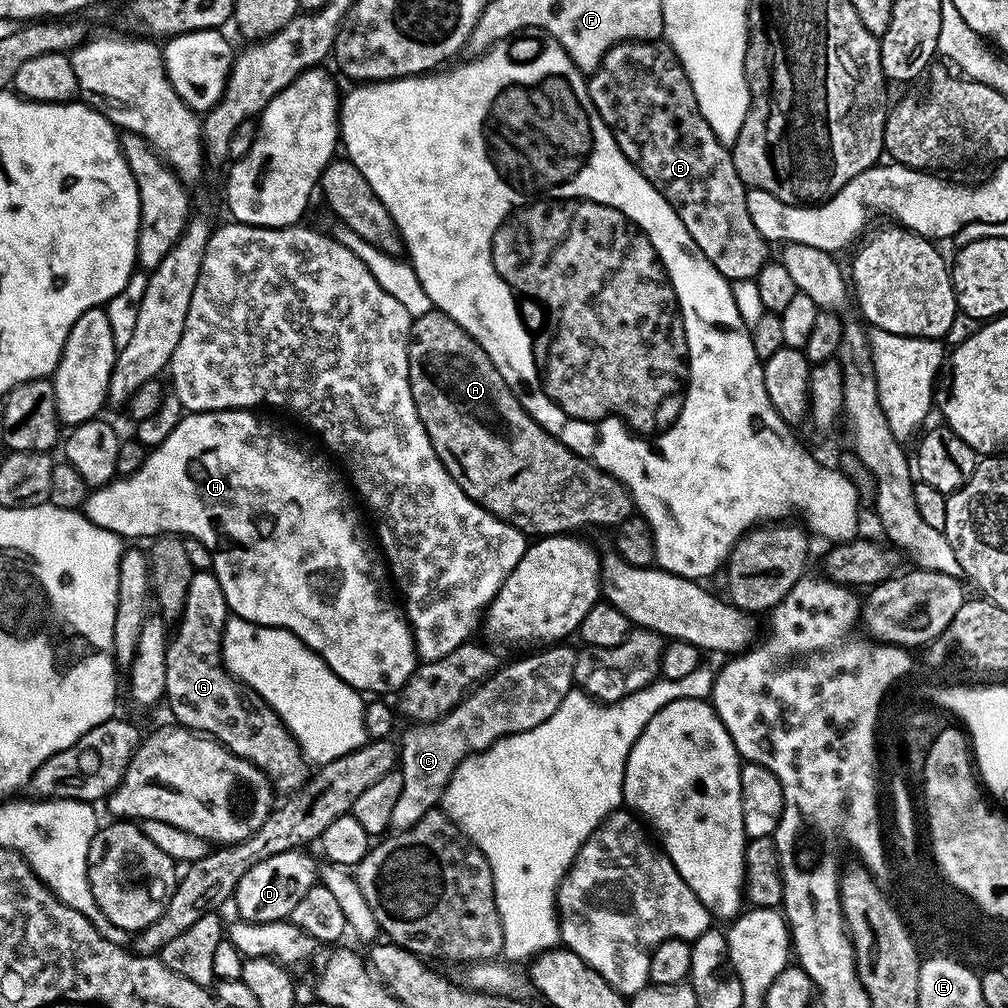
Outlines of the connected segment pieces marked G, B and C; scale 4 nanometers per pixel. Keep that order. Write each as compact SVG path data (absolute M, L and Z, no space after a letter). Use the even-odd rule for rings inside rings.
M210 570L193 571L190 590L186 594L184 603L184 613L180 615L171 633L166 650L166 690L164 691L166 705L168 704L169 710L172 711L171 719L180 727L212 737L236 756L246 758L251 764L258 766L258 770L262 770L272 781L273 789L280 791L281 788L281 793L291 793L302 787L308 779L309 761L304 759L300 751L300 743L292 737L286 725L276 715L276 711L224 667L222 655L224 624L229 618L228 603L222 594L222 586L216 575Z
M663 39L621 40L619 44L615 44L604 55L604 60L601 62L600 67L587 77L587 81L590 98L602 118L602 122L606 122L610 134L614 134L614 142L618 142L622 154L626 154L626 158L630 163L659 190L662 198L666 198L666 202L674 210L674 214L678 214L678 218L682 218L682 226L686 226L686 230L690 234L690 238L694 238L698 250L702 250L702 254L706 254L708 261L730 282L734 280L755 280L758 273L762 270L762 266L769 263L768 244L764 241L763 234L756 229L755 222L752 221L754 212L748 206L746 186L742 182L742 178L738 178L738 170L734 170L734 162L732 161L729 145L722 143L714 134L714 130L710 130L710 122L706 122L706 118L702 118L702 110L698 110L698 98L694 98L694 86L690 82L690 78L686 74L686 70L682 66L676 51Z
M560 642L533 651L536 653L525 660L505 663L487 680L477 684L457 708L447 712L440 720L412 726L404 736L404 748L402 744L402 767L399 769L402 794L390 818L395 831L401 832L414 826L422 814L433 811L443 801L445 786L456 767L468 756L485 752L495 740L525 732L550 718L552 709L563 702L576 683L574 666L577 649L567 648L566 645ZM516 704L520 712L516 712Z

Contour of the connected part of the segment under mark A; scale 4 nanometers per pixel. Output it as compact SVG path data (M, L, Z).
M433 310L413 319L412 331L408 341L408 377L410 378L410 390L414 398L414 406L418 410L418 418L434 446L434 454L438 454L438 458L442 462L442 466L446 466L450 478L454 478L454 482L458 482L458 486L462 486L462 490L468 497L474 503L482 505L486 511L494 514L499 520L508 521L517 530L527 534L529 537L543 538L568 534L573 530L580 530L576 528L586 527L587 524L609 524L609 526L615 526L621 524L627 516L633 515L634 505L632 503L632 495L628 493L628 487L622 482L618 482L609 472L604 472L596 464L591 464L590 461L584 460L576 453L570 451L561 440L557 440L555 436L549 434L520 405L518 398L512 392L512 387L504 381L502 374L498 374L498 370L494 366L494 362L486 354L486 350L482 350L482 346L477 340L466 330L462 330L462 326L458 326L458 322L454 322L454 318L450 318L445 312Z

